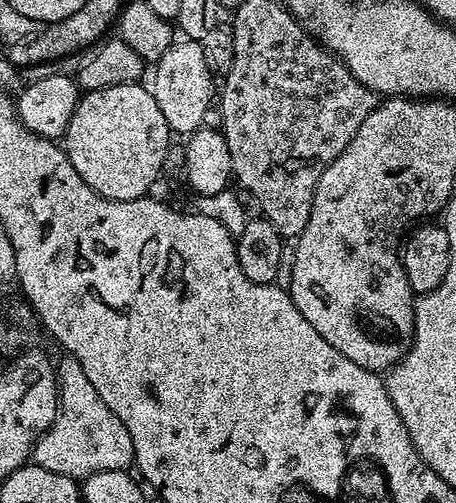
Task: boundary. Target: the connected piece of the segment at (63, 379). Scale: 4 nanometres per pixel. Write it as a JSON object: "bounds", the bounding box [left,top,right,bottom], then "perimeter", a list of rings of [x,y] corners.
{"bounds":[31,356,134,479],"perimeter":[[[65,356],[63,360],[64,362],[58,365],[56,418],[51,427],[37,439],[36,446],[32,449],[31,460],[38,467],[46,467],[46,471],[58,471],[58,475],[77,479],[89,477],[91,473],[98,471],[127,470],[134,461],[134,443],[130,431],[126,431],[122,419],[118,419],[118,415],[114,415],[114,411],[110,411],[110,407],[102,403],[102,395],[94,391],[94,386],[90,384],[90,379],[86,379],[80,364],[70,356]]]}

